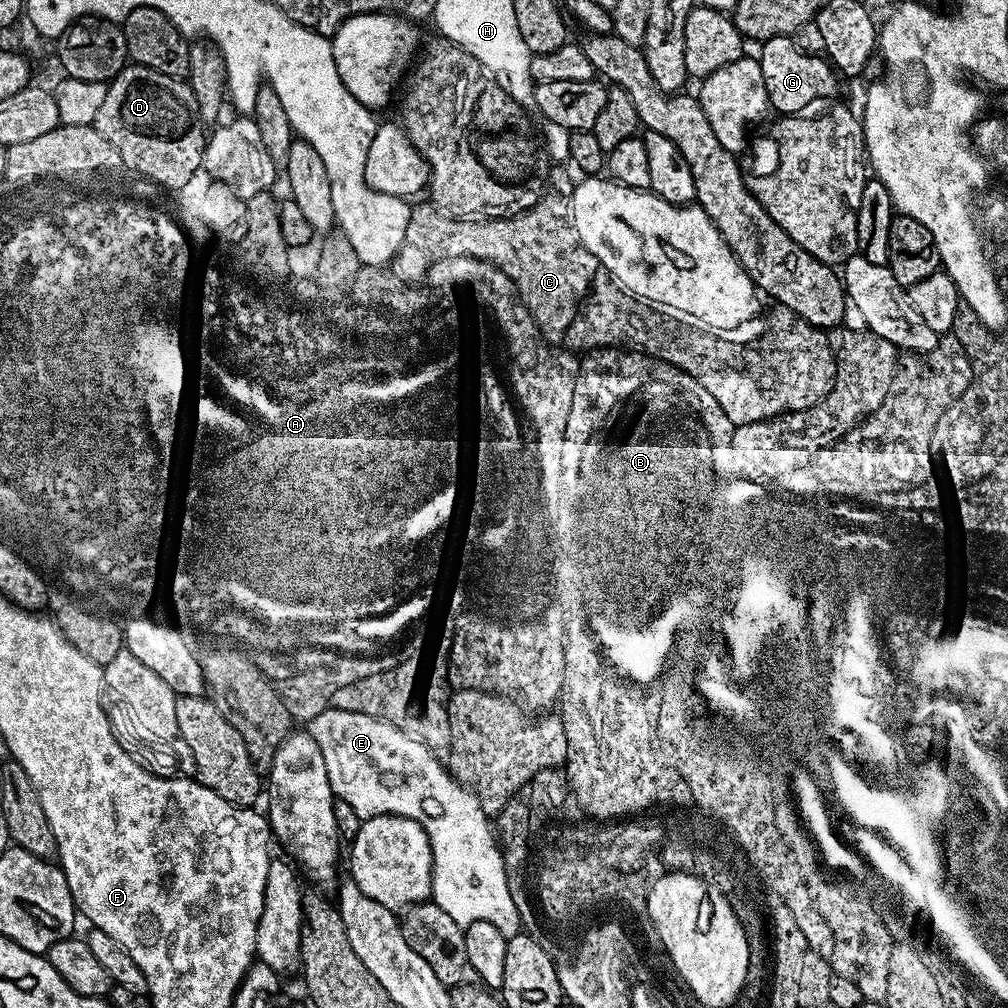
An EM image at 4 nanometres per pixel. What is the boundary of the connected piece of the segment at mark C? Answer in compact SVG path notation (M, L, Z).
M560 180L556 189L545 191L529 212L507 218L484 218L479 222L446 216L428 202L416 204L411 209L409 226L394 259L395 266L400 267L399 279L404 282L423 281L432 265L446 258L473 256L488 260L511 278L521 301L545 333L567 332L591 289L592 280L598 275L594 254L586 250L570 223L573 187L573 181Z

